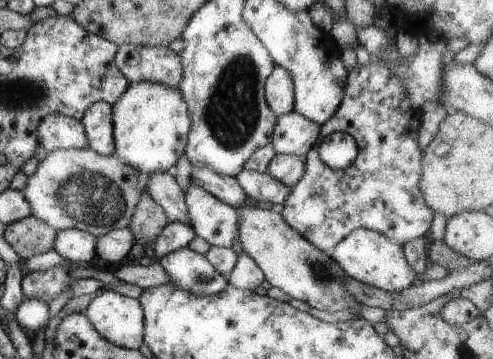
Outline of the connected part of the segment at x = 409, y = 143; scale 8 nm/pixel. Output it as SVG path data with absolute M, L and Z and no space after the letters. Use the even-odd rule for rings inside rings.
M372 57L370 63L366 66L360 65L358 63L352 71L349 72L348 77L344 81L344 95L341 99L341 103L338 107L338 110L320 127L320 141L322 139L326 139L330 133L348 133L348 135L352 135L354 140L356 141L356 145L358 145L358 157L346 167L346 169L330 169L326 163L322 163L320 161L319 152L318 152L318 144L312 147L312 150L305 156L304 165L306 165L306 169L304 169L304 175L300 181L296 183L292 187L292 192L288 195L286 201L284 201L284 209L282 209L282 216L286 224L296 231L296 233L300 233L306 241L310 241L312 245L316 245L317 249L320 251L324 251L324 253L331 253L334 250L336 245L340 244L340 241L347 237L350 233L354 232L356 229L360 229L364 227L364 229L376 231L380 233L380 235L384 235L384 237L388 237L391 241L396 241L396 243L400 243L400 245L406 244L408 241L412 241L412 239L420 239L420 237L424 237L428 230L430 230L432 221L433 221L433 211L432 209L428 209L426 203L424 203L424 197L422 197L422 192L420 191L420 177L422 174L422 155L423 151L418 145L418 131L420 127L420 123L422 121L422 111L420 108L413 108L410 103L410 93L408 93L408 89L404 87L404 81L400 79L400 77L396 77L392 71L390 71L390 65L386 65L382 59L377 59Z

